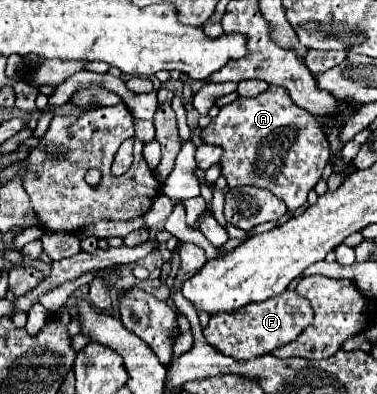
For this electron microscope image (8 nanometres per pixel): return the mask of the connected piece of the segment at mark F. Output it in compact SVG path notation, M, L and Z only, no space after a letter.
M287 289L281 295L275 295L273 299L249 303L235 311L219 311L217 315L211 315L207 327L203 329L203 335L207 343L215 347L219 353L233 357L235 361L247 361L259 355L267 355L273 349L295 341L297 335L301 335L301 331L311 323L313 323L311 303L305 297L297 295L293 289Z

